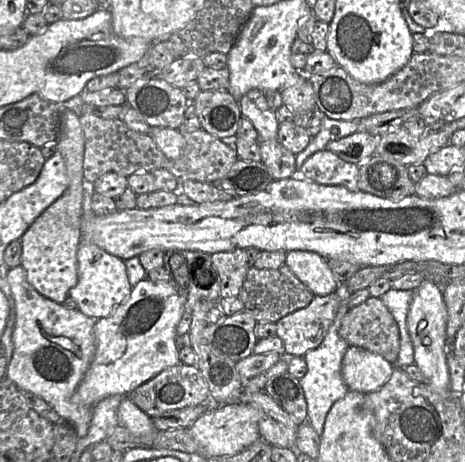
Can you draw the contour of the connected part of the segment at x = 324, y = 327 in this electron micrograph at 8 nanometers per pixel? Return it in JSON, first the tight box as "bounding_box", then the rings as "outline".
{"bounding_box":[276,292,339,356],"outline":[[[336,292],[326,296],[314,296],[305,308],[296,310],[278,320],[276,336],[284,345],[284,354],[304,356],[317,348],[325,338],[339,309]]]}

